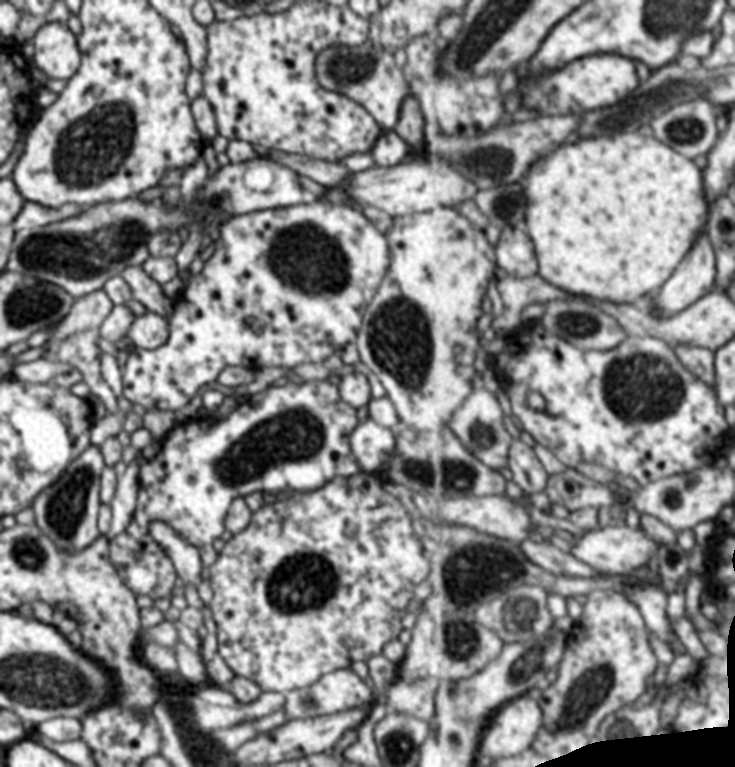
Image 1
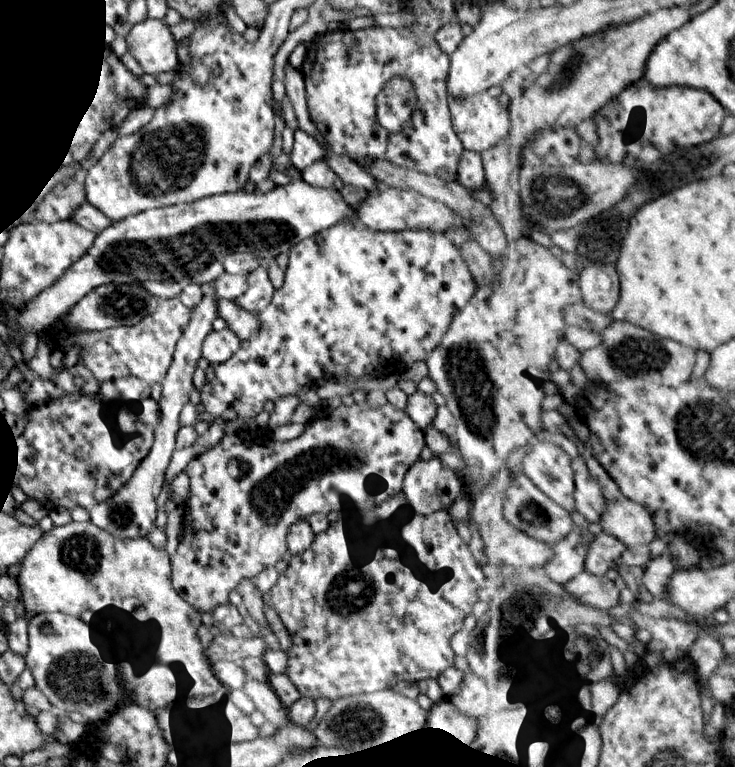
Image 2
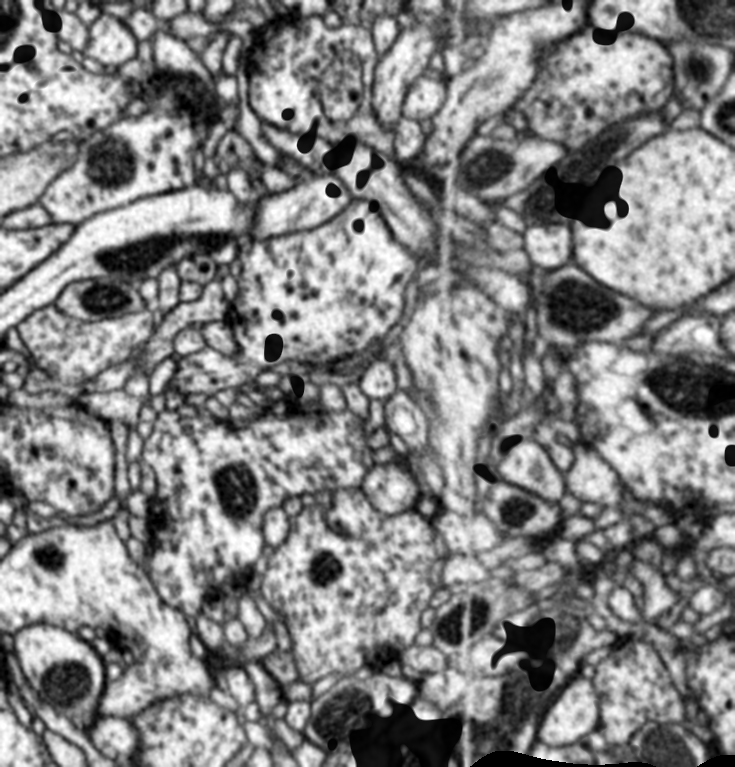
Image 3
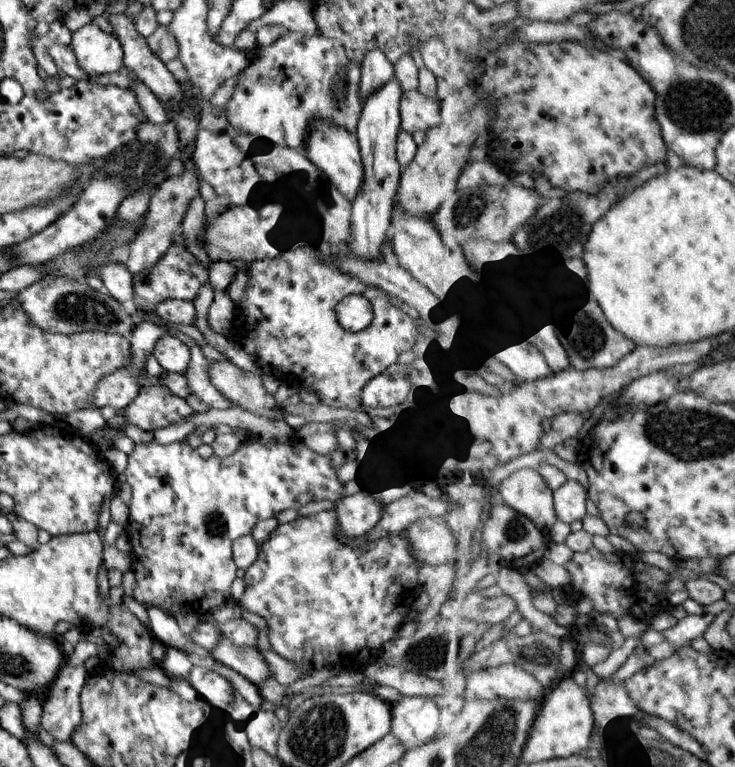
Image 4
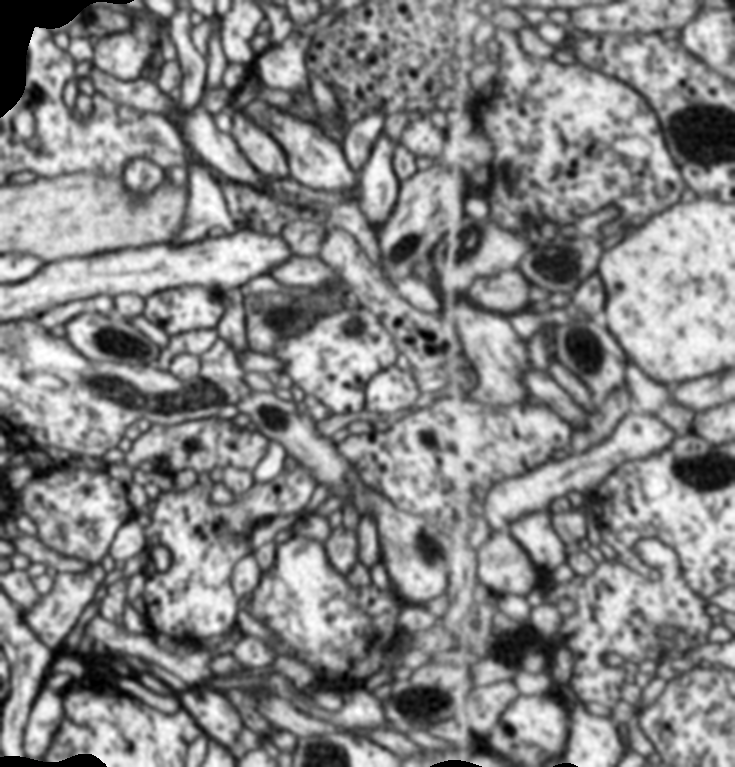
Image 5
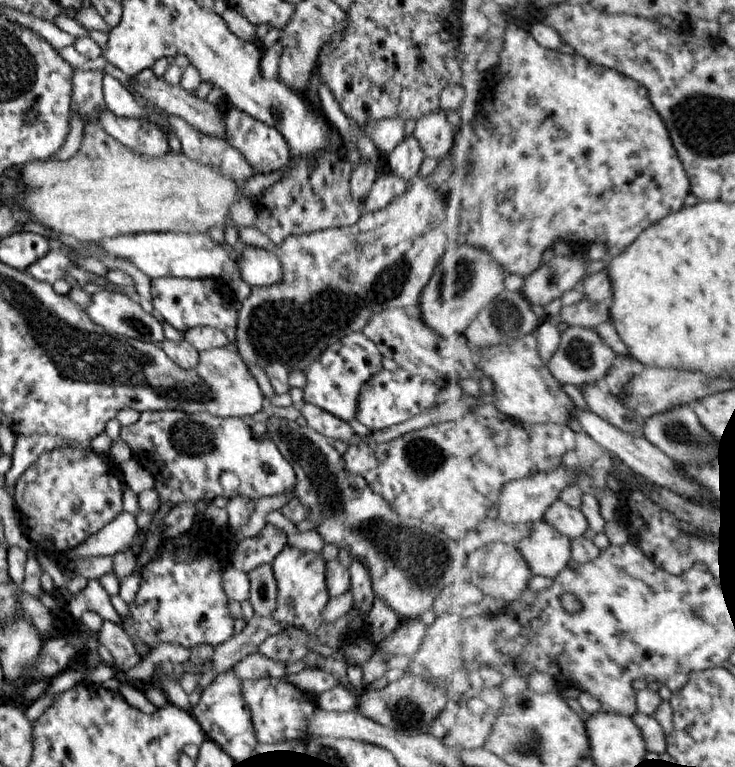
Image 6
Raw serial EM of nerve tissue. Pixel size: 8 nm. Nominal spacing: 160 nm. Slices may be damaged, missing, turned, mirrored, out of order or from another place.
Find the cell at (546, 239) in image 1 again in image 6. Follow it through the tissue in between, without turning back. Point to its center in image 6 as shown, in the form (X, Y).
(715, 284)

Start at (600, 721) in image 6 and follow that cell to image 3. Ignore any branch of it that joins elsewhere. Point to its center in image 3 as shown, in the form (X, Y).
(577, 713)

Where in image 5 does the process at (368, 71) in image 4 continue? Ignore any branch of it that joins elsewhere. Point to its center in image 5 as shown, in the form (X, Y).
(359, 138)

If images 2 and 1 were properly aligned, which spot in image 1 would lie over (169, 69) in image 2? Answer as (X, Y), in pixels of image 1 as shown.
(82, 62)

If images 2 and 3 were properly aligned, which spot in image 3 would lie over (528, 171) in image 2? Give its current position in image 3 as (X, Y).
(469, 140)

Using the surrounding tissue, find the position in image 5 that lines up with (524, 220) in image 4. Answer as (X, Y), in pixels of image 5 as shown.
(529, 242)

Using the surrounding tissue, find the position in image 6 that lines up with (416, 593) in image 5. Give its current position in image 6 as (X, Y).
(413, 592)

